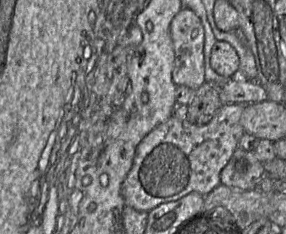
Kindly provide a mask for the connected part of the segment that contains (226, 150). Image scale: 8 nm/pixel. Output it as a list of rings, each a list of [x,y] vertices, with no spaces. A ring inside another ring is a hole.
[[[223,104],[212,120],[205,125],[195,125],[188,120],[171,116],[167,121],[150,131],[136,148],[133,164],[121,187],[125,206],[149,212],[160,204],[175,201],[197,192],[206,196],[221,184],[220,174],[239,147],[245,133],[240,118],[247,104]]]

